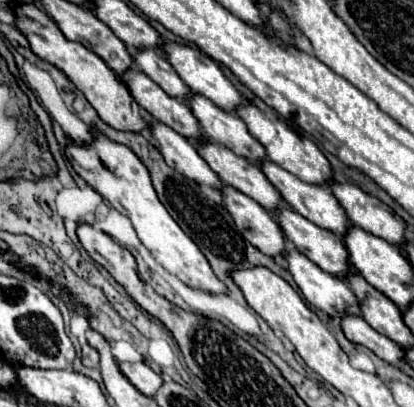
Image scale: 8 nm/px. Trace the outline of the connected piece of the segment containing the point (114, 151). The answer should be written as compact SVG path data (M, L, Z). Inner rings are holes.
M95 136L91 146L71 144L65 148L65 154L73 170L95 190L99 192L119 214L125 214L141 240L141 244L151 252L151 256L161 264L169 274L177 276L185 286L191 286L209 294L225 294L227 286L215 276L211 264L199 250L199 246L181 230L181 226L171 218L167 208L155 196L151 176L143 162L123 144L111 142L109 138Z

